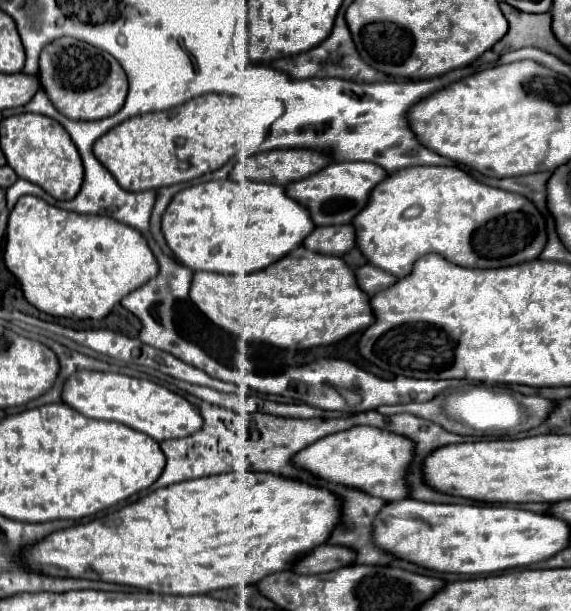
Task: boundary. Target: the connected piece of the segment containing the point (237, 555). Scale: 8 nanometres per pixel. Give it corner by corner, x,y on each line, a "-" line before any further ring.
232,472
154,490
112,514
50,534
28,548
24,558
34,570
50,576
104,580
158,594
208,594
220,588
256,584
274,572
292,568
304,554
330,538
340,516
342,500
326,488
280,474

